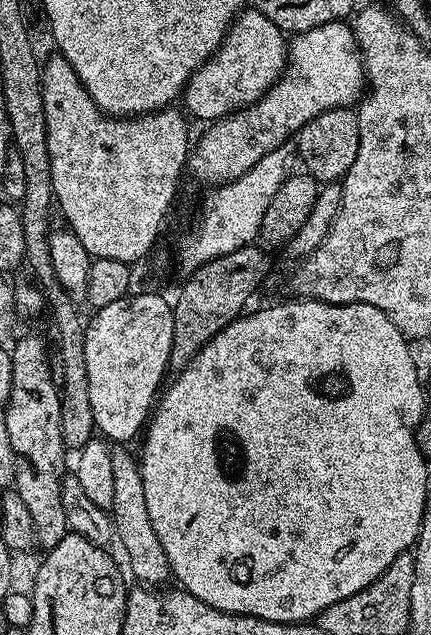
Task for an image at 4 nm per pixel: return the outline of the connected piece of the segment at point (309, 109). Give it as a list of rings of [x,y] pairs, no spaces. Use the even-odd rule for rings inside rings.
[[[336,20],[335,22],[329,22],[323,26],[317,26],[306,32],[298,32],[288,41],[289,45],[289,58],[287,61],[287,67],[281,74],[281,79],[273,85],[272,88],[266,92],[263,98],[259,98],[252,104],[250,108],[244,108],[241,112],[236,112],[230,116],[225,116],[222,120],[212,121],[208,125],[209,128],[201,136],[201,141],[194,143],[191,148],[191,155],[187,161],[188,171],[194,172],[201,180],[206,180],[209,186],[216,186],[219,184],[224,184],[227,180],[234,180],[239,178],[247,170],[251,170],[251,166],[255,166],[255,162],[259,162],[259,158],[266,156],[271,150],[282,147],[286,142],[285,139],[292,137],[297,134],[304,124],[309,124],[312,119],[315,119],[317,115],[323,114],[325,111],[330,111],[332,108],[348,108],[350,106],[356,105],[360,101],[363,93],[366,91],[367,85],[365,82],[365,66],[361,59],[361,53],[357,50],[357,40],[353,36],[352,27],[345,20]]]

